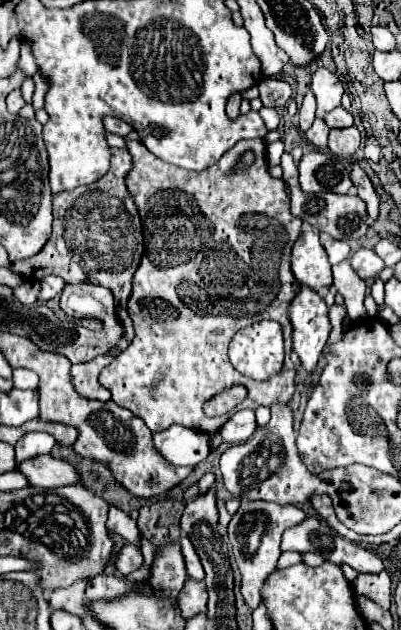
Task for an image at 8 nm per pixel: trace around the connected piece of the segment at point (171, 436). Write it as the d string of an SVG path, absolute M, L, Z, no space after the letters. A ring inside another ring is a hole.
M174 425L166 431L152 433L158 453L180 467L194 467L206 459L206 437L198 431L190 431L182 425Z

